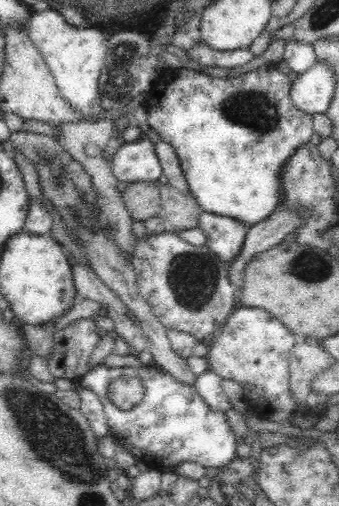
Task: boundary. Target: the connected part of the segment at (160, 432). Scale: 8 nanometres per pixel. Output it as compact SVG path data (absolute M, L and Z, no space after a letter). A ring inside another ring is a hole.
M101 364L93 367L89 376L78 378L76 382L87 390L93 390L101 400L112 438L149 469L160 473L173 472L183 462L215 468L229 464L237 456L235 433L227 422L226 414L213 411L193 385L179 382L161 367L155 369L149 364L136 368L107 367ZM119 376L141 378L146 392L145 400L127 411L114 406L107 397L107 386Z

